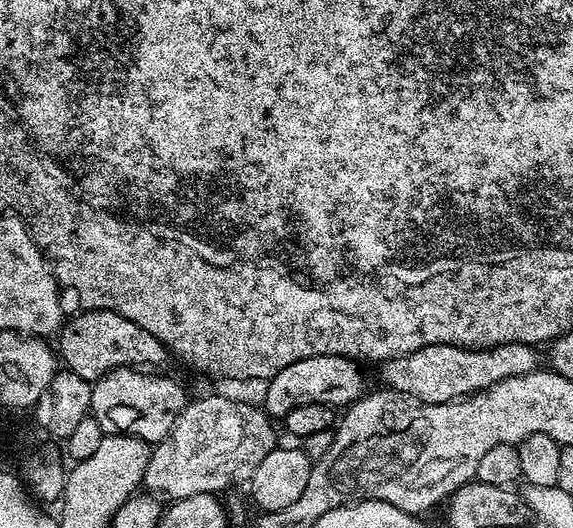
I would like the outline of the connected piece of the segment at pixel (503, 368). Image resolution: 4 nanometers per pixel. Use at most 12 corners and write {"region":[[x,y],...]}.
{"region":[[531,344],[423,346],[380,361],[419,404],[474,396],[538,371]]}

